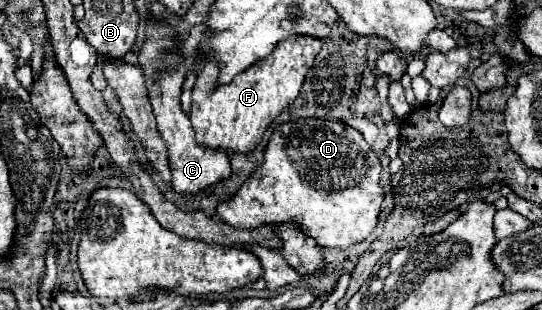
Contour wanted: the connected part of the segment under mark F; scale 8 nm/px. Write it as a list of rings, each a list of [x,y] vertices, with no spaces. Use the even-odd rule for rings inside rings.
[[[290,37],[278,43],[268,59],[254,63],[228,85],[214,87],[214,77],[202,77],[200,73],[192,91],[190,111],[192,129],[200,147],[236,153],[254,151],[274,117],[278,117],[298,97],[302,81],[312,67],[320,45],[322,41],[312,37]]]

